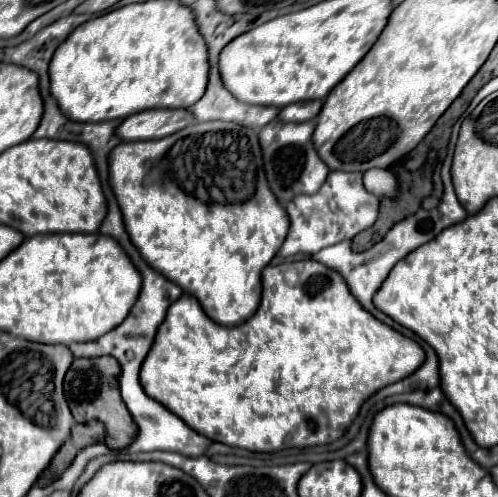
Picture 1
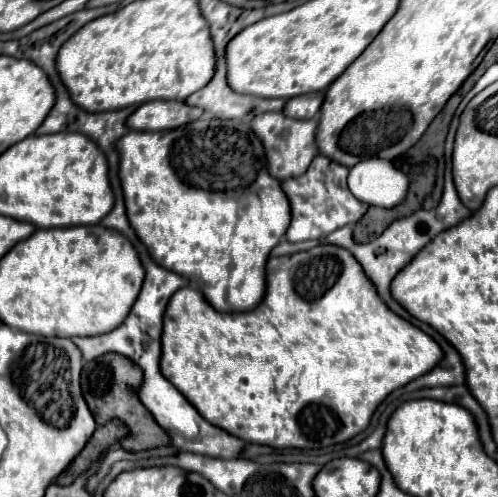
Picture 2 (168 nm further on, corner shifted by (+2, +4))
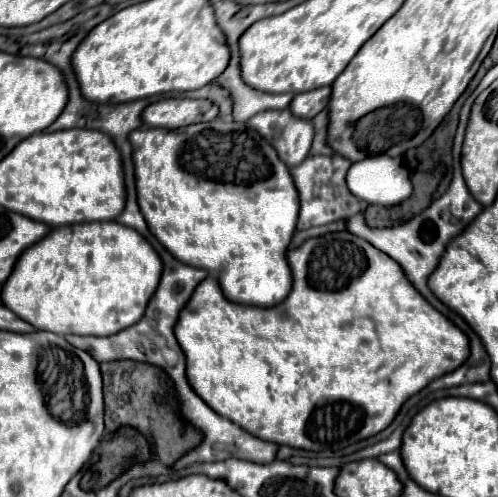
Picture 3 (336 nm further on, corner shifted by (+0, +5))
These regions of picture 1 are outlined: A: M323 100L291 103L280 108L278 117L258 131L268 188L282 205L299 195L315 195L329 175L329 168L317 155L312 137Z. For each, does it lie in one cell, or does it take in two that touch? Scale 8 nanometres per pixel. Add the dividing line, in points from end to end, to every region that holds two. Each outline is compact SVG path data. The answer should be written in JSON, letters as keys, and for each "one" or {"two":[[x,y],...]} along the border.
{"A":{"two":[[277,118],[284,122],[301,122],[315,119]]}}

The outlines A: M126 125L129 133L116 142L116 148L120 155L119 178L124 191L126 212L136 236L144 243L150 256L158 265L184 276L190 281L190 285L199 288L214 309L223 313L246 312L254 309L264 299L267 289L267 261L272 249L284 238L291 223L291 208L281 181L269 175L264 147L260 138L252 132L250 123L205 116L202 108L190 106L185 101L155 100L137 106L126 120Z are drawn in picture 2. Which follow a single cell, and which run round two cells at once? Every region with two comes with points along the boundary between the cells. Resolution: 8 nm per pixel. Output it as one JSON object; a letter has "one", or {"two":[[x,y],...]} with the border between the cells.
{"A":{"two":[[205,116],[181,124],[173,129],[153,131],[129,130]]}}

